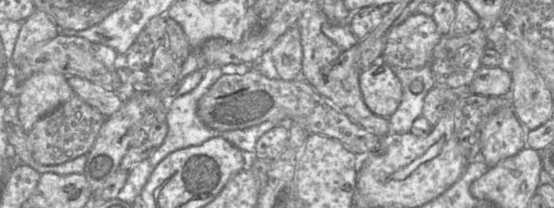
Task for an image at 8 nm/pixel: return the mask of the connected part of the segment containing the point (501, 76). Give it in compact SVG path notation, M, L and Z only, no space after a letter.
M481 67L469 85L473 94L503 96L511 91L512 75L501 67Z

